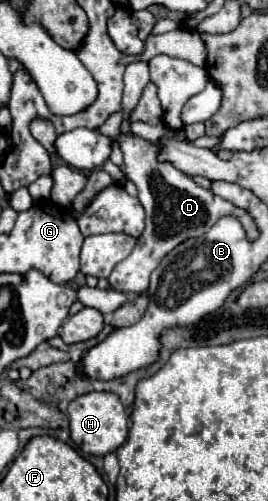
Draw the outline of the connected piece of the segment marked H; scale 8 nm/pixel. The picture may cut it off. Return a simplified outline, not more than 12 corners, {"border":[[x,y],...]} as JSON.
{"border":[[112,392],[68,406],[70,438],[104,456],[128,438],[128,414]]}

